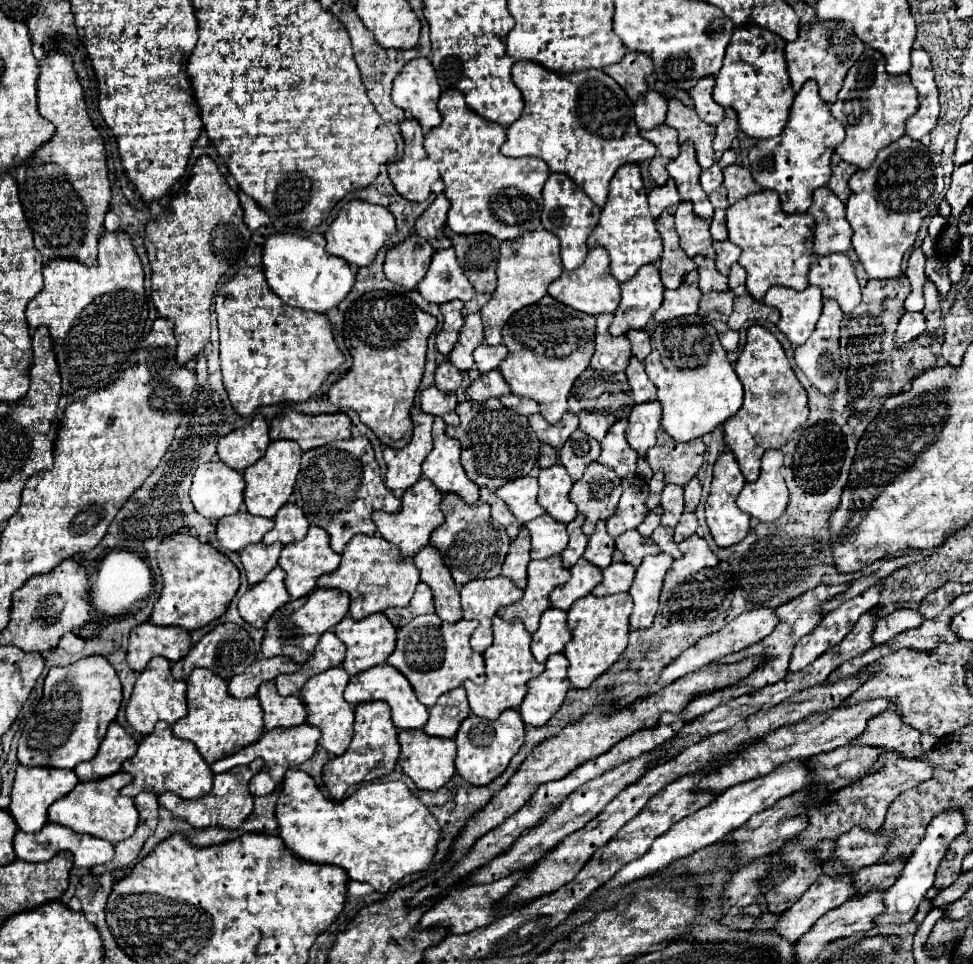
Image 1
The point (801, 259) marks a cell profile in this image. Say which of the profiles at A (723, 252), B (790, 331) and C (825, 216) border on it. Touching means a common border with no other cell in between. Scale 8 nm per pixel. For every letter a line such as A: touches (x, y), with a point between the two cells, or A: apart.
A: touches (735, 245)
B: touches (785, 287)
C: touches (812, 231)

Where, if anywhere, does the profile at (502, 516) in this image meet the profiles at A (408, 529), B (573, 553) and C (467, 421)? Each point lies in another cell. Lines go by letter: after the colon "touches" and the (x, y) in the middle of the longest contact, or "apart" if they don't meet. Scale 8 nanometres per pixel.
A: apart
B: apart
C: touches (488, 488)

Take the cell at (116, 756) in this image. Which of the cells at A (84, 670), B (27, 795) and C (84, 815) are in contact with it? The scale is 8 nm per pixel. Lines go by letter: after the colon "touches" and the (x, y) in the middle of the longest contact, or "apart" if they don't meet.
A: touches (97, 750)
B: touches (76, 775)
C: touches (101, 778)

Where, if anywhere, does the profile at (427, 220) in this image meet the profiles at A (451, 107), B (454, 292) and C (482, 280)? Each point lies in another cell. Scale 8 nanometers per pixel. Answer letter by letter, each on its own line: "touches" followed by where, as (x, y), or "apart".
A: touches (449, 207)
B: touches (443, 249)
C: touches (449, 239)

